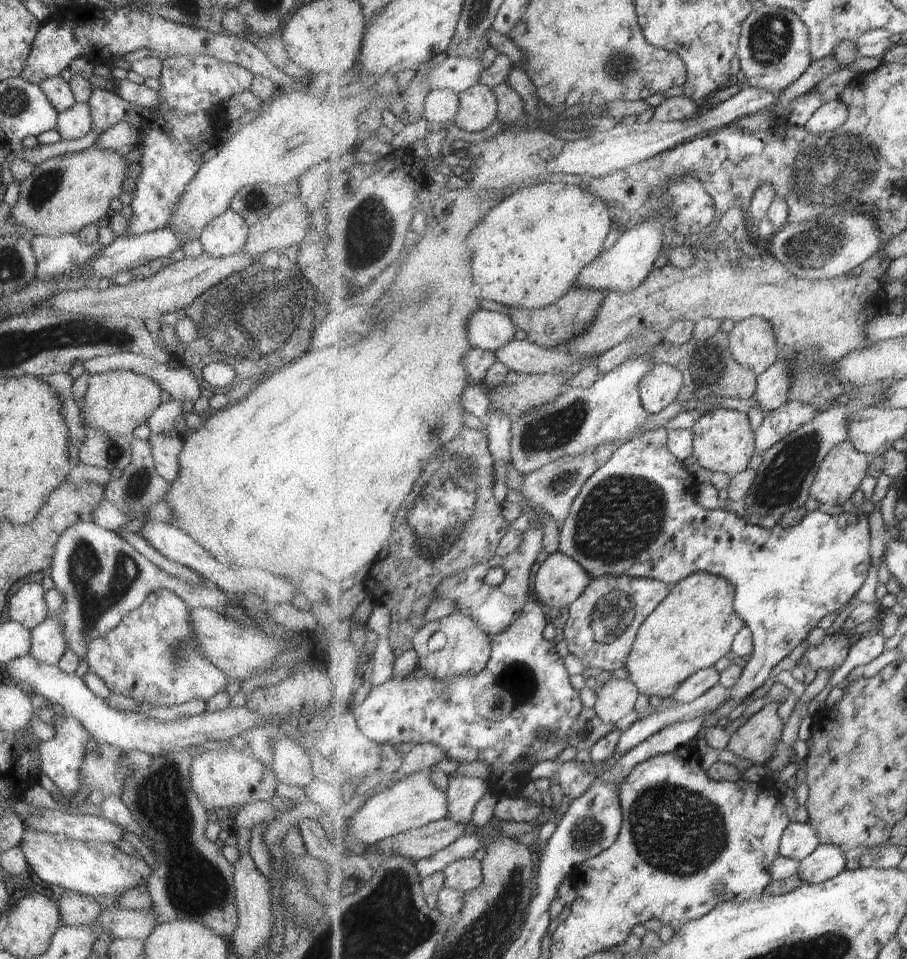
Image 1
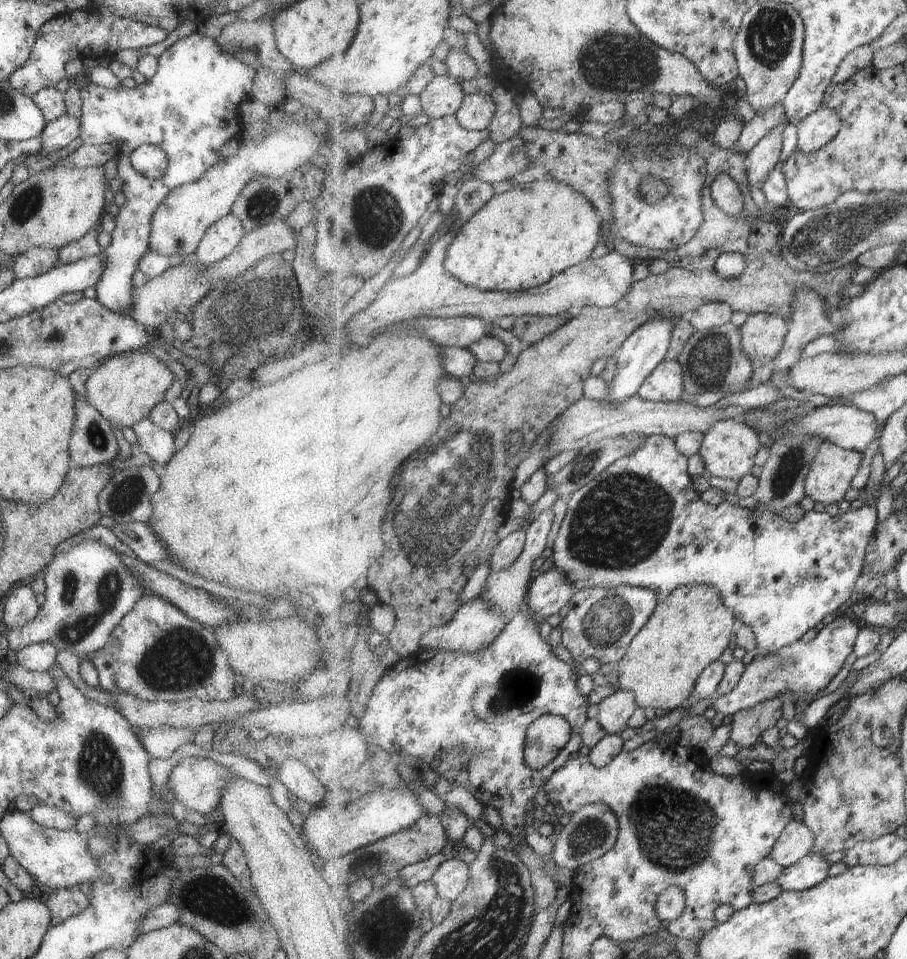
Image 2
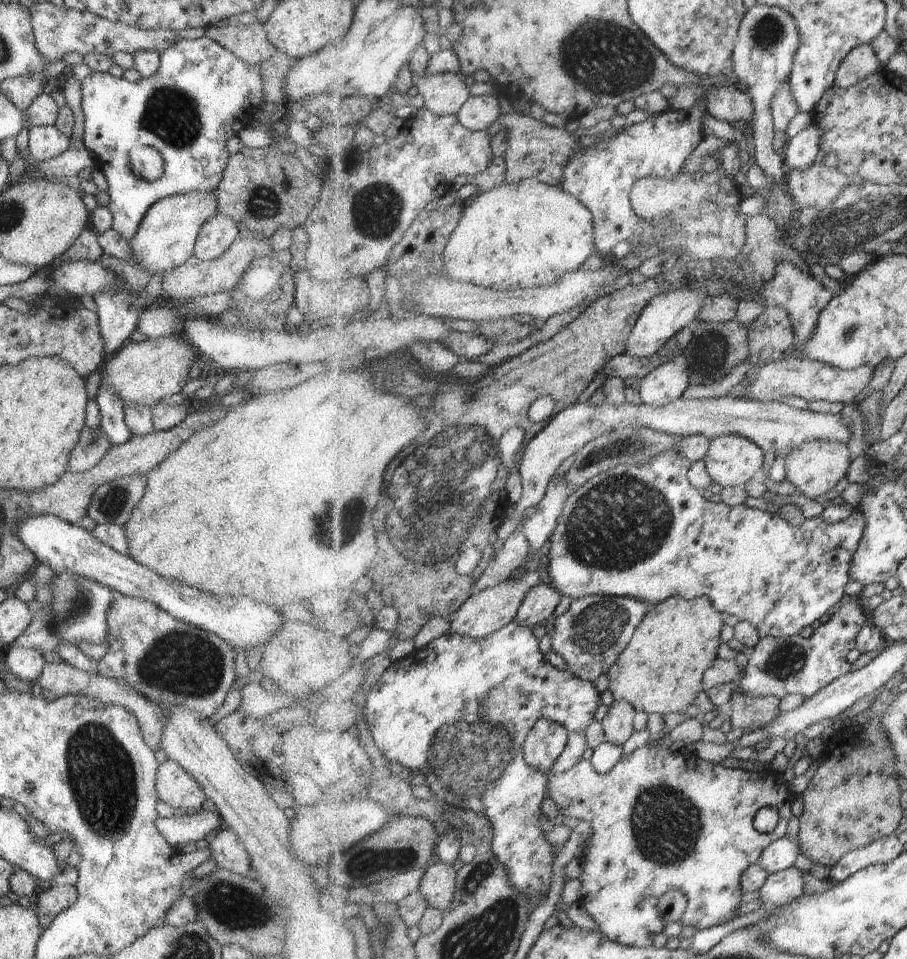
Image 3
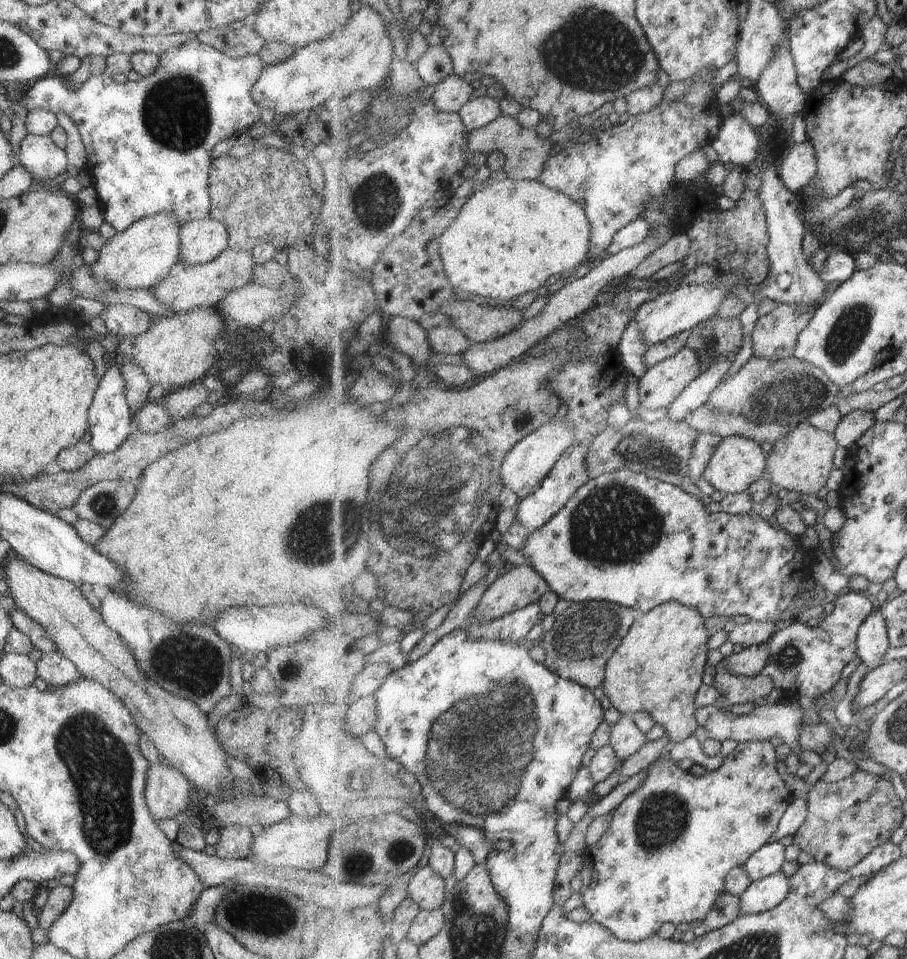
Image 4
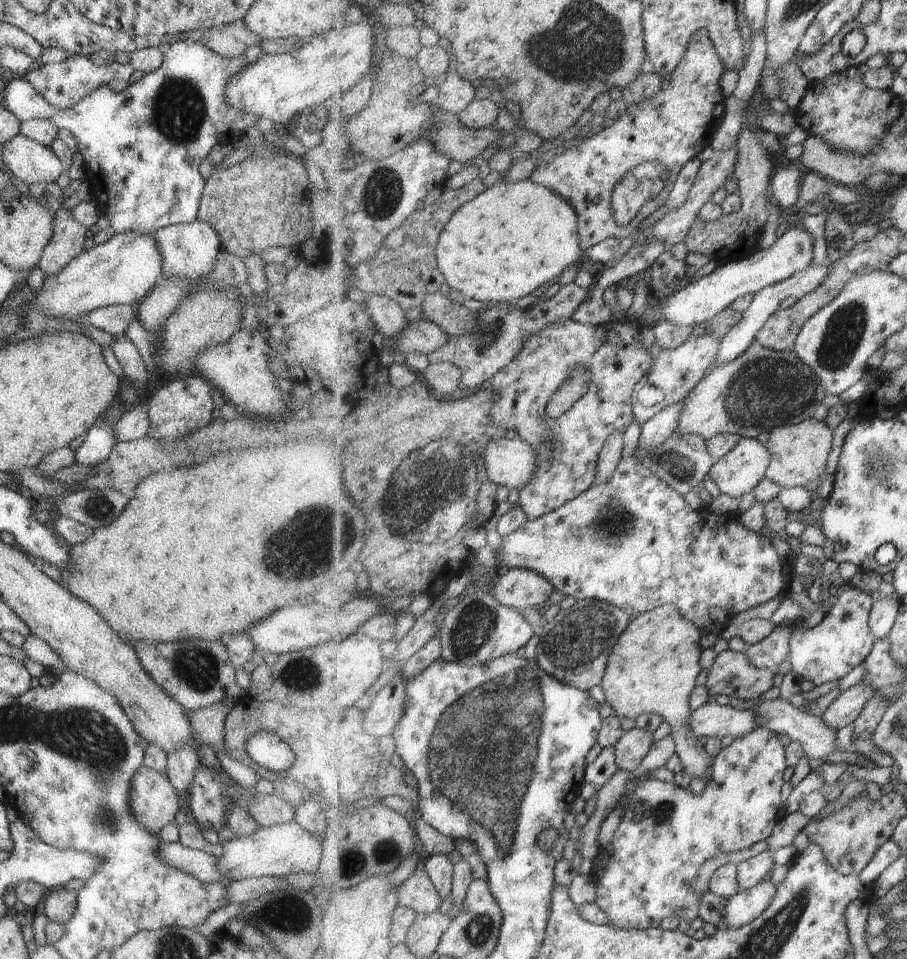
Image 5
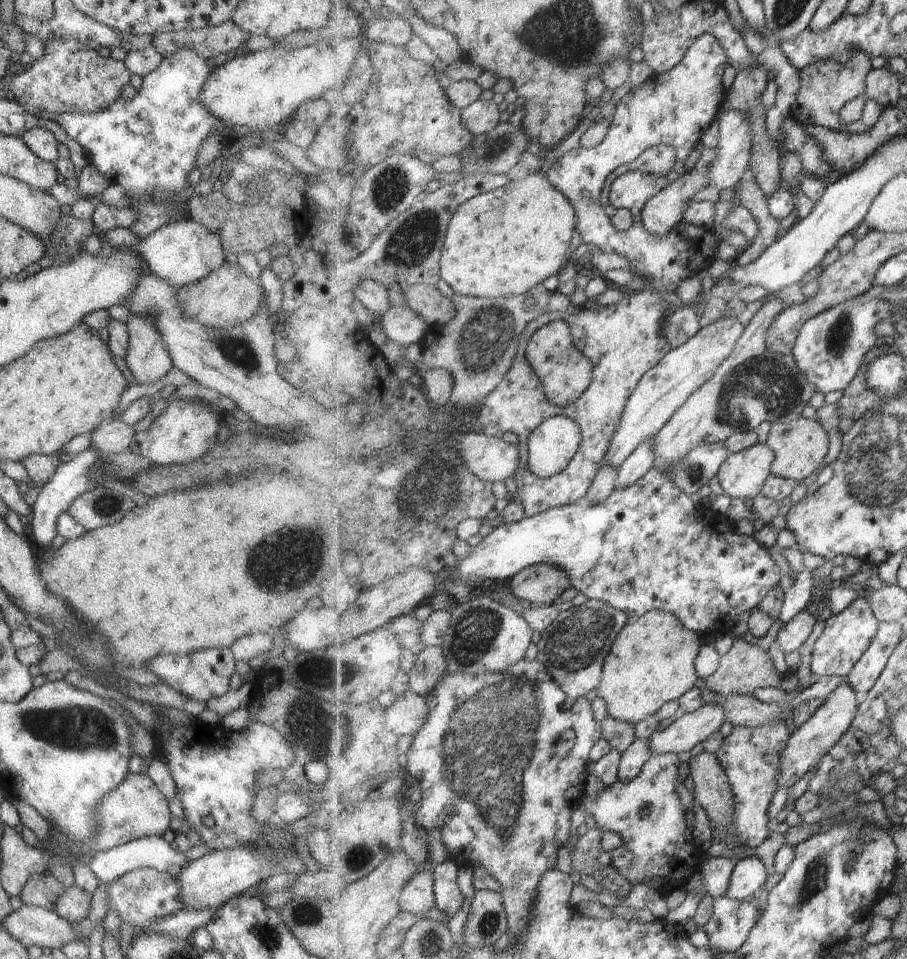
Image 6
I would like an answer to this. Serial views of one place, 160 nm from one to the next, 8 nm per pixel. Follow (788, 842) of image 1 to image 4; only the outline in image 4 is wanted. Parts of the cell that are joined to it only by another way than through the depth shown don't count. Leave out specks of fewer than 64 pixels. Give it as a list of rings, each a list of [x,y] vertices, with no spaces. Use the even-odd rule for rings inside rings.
[[[781,842],[767,843],[744,864],[743,868],[753,881],[774,875],[785,864],[786,846]]]

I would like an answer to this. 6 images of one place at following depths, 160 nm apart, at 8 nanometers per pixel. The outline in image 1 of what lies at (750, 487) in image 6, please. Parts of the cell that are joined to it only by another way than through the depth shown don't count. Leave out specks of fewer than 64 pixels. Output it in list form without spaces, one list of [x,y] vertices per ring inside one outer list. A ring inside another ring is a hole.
[[[713,409],[705,413],[691,429],[694,432],[694,455],[703,468],[712,473],[727,473],[732,477],[746,471],[756,454],[755,430],[749,416],[735,409]]]

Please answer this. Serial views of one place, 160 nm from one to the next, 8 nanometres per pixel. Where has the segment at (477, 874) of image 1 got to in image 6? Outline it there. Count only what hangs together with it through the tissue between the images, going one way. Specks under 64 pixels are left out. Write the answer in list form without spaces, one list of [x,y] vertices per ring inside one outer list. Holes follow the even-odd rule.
[[[431,870],[418,872],[408,880],[400,896],[400,908],[422,916],[436,907],[434,873]]]

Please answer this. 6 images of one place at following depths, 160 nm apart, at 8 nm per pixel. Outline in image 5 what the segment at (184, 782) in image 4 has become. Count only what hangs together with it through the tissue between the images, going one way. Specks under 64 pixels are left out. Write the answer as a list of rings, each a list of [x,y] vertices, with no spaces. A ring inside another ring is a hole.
[[[141,765],[131,777],[128,792],[130,813],[152,835],[173,821],[179,808],[177,798],[165,774]]]

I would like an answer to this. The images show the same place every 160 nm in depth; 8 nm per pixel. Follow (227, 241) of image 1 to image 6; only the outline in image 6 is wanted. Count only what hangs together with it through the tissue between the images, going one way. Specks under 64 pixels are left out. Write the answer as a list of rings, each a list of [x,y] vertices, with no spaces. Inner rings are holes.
[[[183,218],[164,224],[137,241],[133,246],[143,264],[163,280],[169,281],[175,288],[191,284],[208,272],[219,268],[224,263],[223,250],[218,236],[206,226],[191,218]]]

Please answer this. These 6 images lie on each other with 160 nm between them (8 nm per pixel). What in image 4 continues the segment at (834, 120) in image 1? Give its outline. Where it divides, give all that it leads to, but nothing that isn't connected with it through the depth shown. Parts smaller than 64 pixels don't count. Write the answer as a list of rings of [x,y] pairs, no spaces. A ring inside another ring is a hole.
[[[809,140],[803,144],[795,144],[778,170],[788,189],[798,195],[815,180],[817,173],[818,156]]]

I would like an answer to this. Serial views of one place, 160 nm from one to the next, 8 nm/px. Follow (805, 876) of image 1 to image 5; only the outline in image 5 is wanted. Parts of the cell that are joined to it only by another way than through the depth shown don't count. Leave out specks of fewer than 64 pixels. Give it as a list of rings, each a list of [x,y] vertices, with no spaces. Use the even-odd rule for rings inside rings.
[[[763,881],[755,888],[739,891],[728,898],[722,912],[725,928],[738,929],[757,920],[769,908],[777,892],[777,886]]]

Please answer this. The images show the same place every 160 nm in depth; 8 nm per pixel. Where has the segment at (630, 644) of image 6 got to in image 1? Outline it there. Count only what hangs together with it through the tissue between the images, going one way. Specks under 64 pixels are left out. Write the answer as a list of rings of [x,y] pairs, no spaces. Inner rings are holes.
[[[697,573],[691,575],[689,578],[682,580],[680,583],[672,586],[672,591],[669,596],[663,600],[663,602],[653,611],[653,614],[647,618],[646,622],[642,624],[639,629],[637,639],[635,641],[633,650],[630,652],[629,660],[626,664],[626,670],[628,671],[629,680],[633,681],[641,693],[650,696],[659,696],[666,703],[671,702],[675,691],[685,682],[690,679],[691,676],[697,674],[700,670],[714,667],[719,660],[727,656],[732,651],[734,646],[735,637],[739,634],[739,631],[746,626],[745,621],[738,615],[738,612],[734,609],[734,598],[735,598],[735,585],[731,584],[728,580],[723,577],[713,576],[709,573]]]

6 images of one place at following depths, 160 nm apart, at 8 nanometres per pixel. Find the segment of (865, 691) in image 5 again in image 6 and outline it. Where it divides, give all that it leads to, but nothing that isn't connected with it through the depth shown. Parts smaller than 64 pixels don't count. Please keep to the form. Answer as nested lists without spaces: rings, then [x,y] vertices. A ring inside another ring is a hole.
[[[849,682],[841,683],[833,692],[826,696],[825,704],[801,728],[793,729],[790,742],[782,754],[781,774],[778,776],[778,788],[791,788],[797,784],[813,766],[843,738],[850,724],[856,720],[859,706],[857,705],[856,690]]]

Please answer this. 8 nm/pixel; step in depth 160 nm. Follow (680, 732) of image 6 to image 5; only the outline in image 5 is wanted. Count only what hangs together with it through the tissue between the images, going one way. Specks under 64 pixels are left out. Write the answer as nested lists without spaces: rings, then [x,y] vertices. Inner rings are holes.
[[[722,699],[712,700],[694,710],[690,716],[690,727],[697,738],[704,736],[707,740],[709,737],[743,736],[761,726],[753,709],[736,710]]]

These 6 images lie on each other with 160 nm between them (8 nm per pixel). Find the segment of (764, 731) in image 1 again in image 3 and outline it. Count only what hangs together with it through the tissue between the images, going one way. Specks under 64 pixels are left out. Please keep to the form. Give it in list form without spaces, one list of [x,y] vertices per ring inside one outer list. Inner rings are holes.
[[[739,686],[733,693],[728,707],[728,719],[733,728],[746,728],[751,724],[758,724],[761,728],[765,723],[778,717],[779,697],[763,695],[756,697],[744,693]]]

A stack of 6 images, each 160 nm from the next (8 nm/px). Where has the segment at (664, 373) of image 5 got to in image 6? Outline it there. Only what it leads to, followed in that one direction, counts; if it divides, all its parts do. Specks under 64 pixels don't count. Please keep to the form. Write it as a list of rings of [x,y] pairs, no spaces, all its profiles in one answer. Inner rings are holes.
[[[725,317],[708,327],[702,327],[699,334],[683,346],[672,348],[655,368],[643,376],[630,396],[606,458],[603,459],[603,466],[620,468],[636,448],[655,438],[690,396],[715,376],[721,364],[735,352],[745,331],[746,326],[741,325],[738,317]]]

